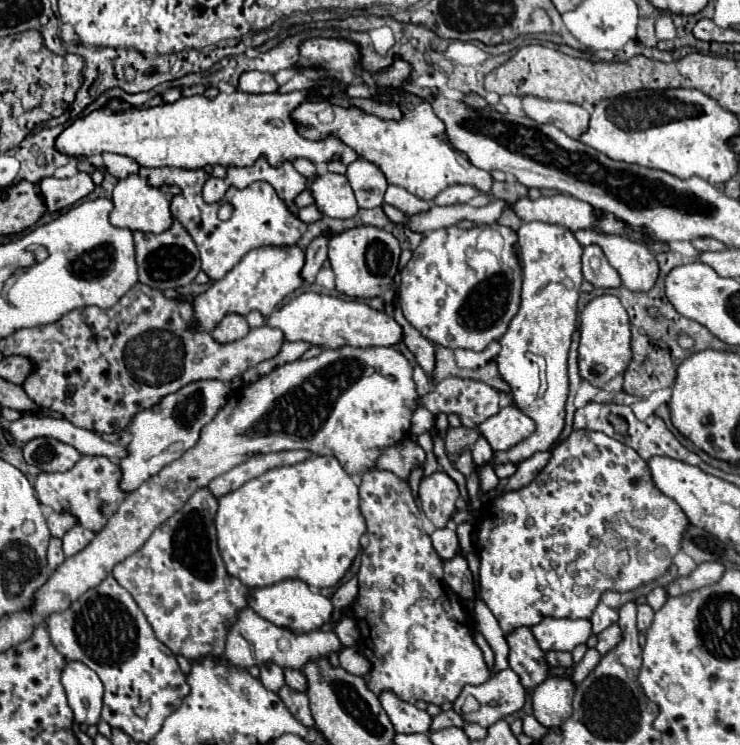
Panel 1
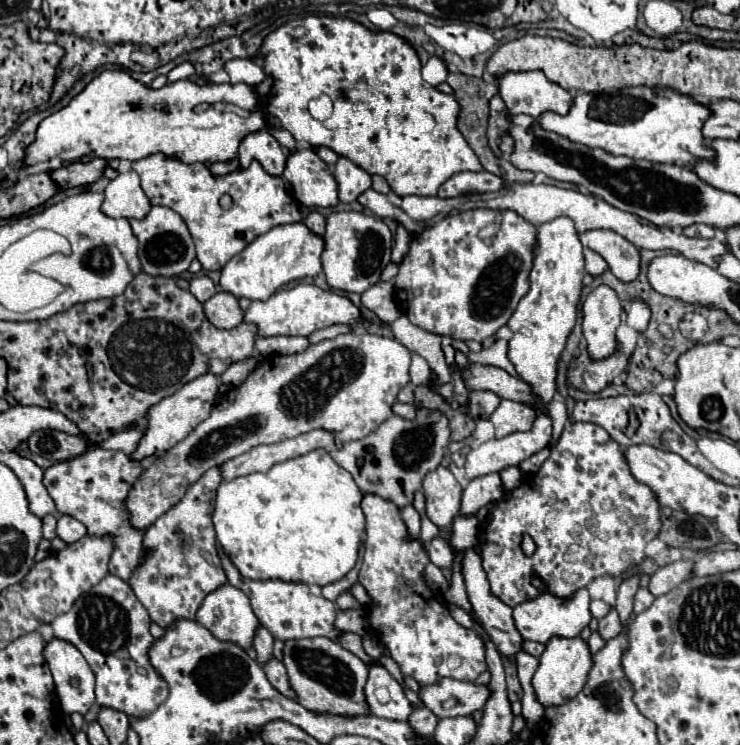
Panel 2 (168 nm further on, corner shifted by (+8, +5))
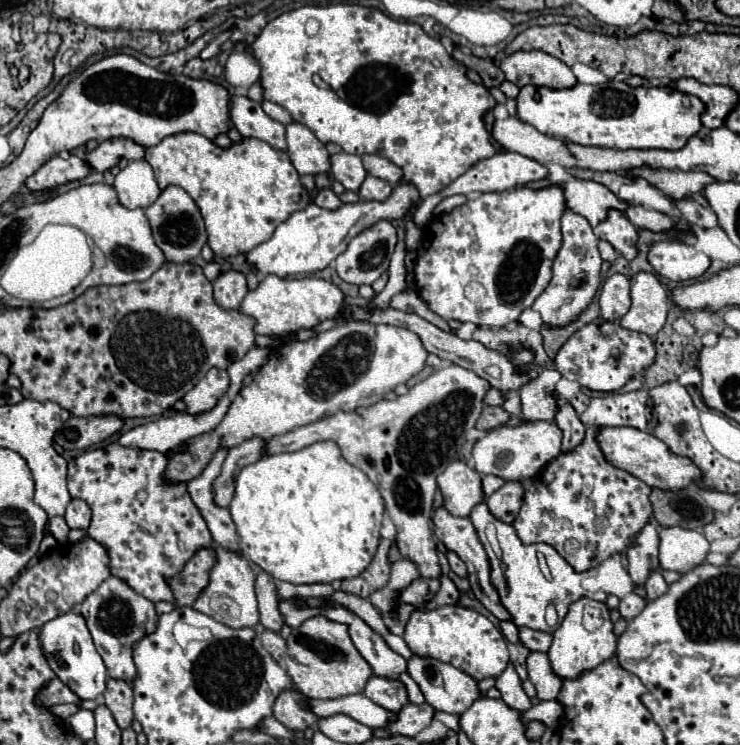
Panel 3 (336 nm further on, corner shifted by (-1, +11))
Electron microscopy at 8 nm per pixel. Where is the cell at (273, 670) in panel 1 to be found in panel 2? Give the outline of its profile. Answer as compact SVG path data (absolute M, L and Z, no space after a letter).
M258 626L256 636L254 636L254 648L258 652L258 662L260 664L264 664L272 658L272 642L274 642L272 634L264 626Z

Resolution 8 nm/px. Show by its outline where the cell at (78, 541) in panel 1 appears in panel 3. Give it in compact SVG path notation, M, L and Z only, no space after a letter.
M71 500L65 512L65 520L69 528L79 528L79 530L87 530L89 522L91 522L91 510L83 500Z

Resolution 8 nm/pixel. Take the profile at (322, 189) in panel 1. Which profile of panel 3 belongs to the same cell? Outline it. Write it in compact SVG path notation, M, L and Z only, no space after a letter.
M299 122L287 126L287 152L299 174L331 174L331 158L325 150L325 144L319 142L315 134Z

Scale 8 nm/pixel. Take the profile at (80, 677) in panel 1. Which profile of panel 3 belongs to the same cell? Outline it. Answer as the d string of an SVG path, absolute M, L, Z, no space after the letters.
M75 612L61 614L43 626L39 638L41 638L41 646L43 646L43 652L47 656L51 670L81 700L97 700L105 692L107 668L93 646L93 640L91 640L91 634L87 632L87 624L85 624L83 616L79 616Z

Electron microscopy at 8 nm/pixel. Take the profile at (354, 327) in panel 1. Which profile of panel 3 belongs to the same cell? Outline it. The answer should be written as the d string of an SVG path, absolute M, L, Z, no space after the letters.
M265 276L255 290L251 290L239 312L251 316L257 320L255 334L265 336L281 336L289 332L297 332L301 328L315 328L319 322L335 318L341 308L345 294L331 282L323 278L277 278L277 276Z

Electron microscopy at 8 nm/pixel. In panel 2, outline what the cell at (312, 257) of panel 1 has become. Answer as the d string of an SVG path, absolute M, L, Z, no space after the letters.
M310 212L308 216L306 216L306 226L312 230L312 232L316 232L316 234L324 234L324 228L326 228L326 218L320 214L320 212Z

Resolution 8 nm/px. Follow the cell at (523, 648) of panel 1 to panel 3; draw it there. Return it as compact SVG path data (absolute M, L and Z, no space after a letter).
M439 508L435 510L433 514L433 530L435 530L435 536L441 538L441 542L449 548L449 550L455 550L455 554L465 562L467 566L467 572L469 572L469 582L471 582L471 588L473 588L473 594L477 596L477 600L499 620L499 622L505 622L505 620L511 620L511 614L503 608L501 600L499 600L499 592L497 588L491 584L491 564L487 560L487 554L485 554L485 548L483 544L479 542L477 538L477 532L475 532L475 526L471 524L469 518L457 518L457 516L451 516L445 508Z

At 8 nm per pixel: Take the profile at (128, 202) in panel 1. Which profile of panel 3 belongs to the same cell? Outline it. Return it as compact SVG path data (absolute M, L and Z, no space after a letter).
M145 160L129 162L115 176L113 188L117 190L119 202L125 208L147 208L159 198L159 186L155 182L155 174Z

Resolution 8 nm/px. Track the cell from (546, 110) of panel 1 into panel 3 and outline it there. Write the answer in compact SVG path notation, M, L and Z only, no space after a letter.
M541 50L515 52L501 62L505 80L513 82L517 88L537 86L551 90L567 90L577 84L573 72L555 56Z

